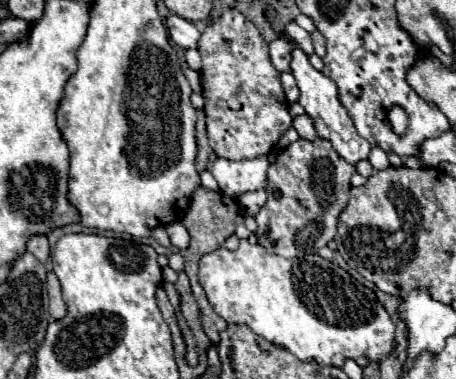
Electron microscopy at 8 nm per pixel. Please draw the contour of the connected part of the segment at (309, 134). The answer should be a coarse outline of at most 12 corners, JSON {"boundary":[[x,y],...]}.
{"boundary":[[306,114],[294,118],[292,126],[300,138],[316,140],[314,124]]}

